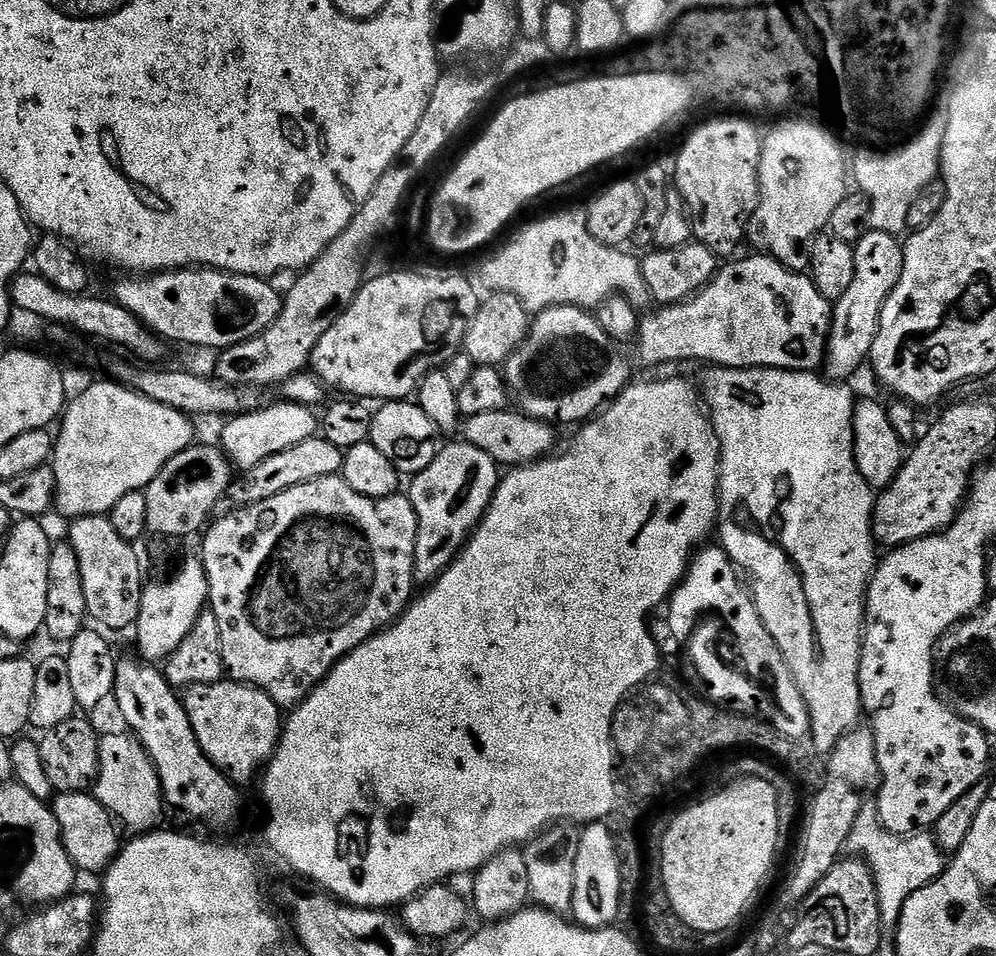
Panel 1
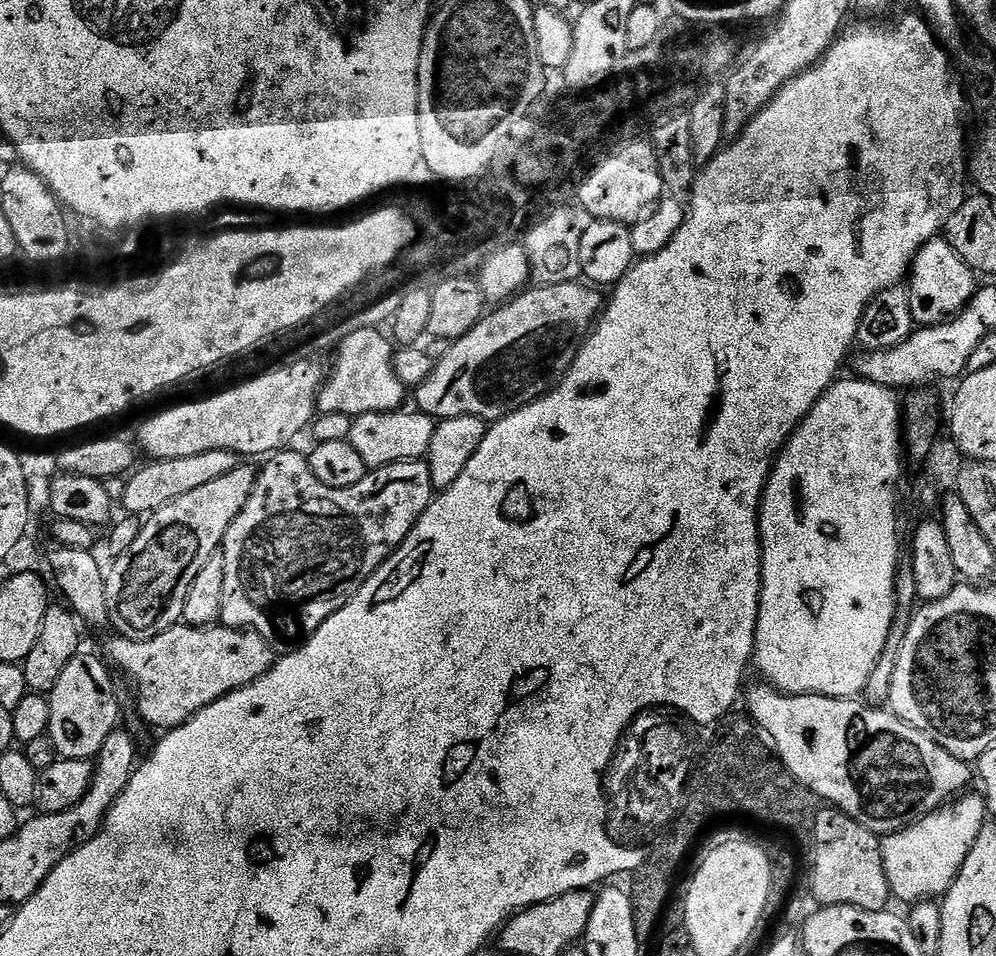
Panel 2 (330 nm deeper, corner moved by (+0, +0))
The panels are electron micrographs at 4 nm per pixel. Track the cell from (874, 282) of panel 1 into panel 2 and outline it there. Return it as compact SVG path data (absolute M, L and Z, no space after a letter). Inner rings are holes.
M937 238L926 242L912 259L910 275L906 280L910 298L910 314L917 325L940 324L956 315L968 305L978 287L977 273L972 271L952 249L948 241Z

